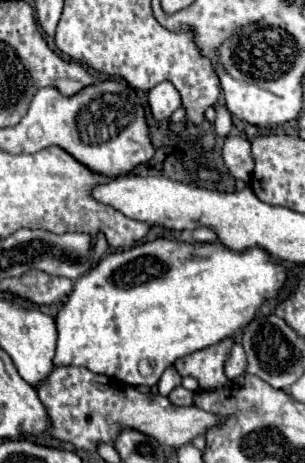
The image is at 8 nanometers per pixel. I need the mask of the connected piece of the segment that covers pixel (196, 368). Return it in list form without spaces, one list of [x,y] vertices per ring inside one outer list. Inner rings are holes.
[[[220,340],[208,348],[202,348],[200,352],[192,352],[176,360],[174,366],[182,376],[194,376],[200,382],[202,390],[220,388],[224,384],[230,384],[224,374],[224,360],[228,356],[230,346],[232,340]]]

